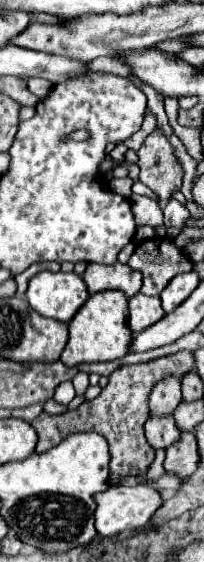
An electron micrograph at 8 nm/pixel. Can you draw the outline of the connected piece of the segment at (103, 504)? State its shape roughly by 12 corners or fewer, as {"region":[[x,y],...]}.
{"region":[[144,483],[96,493],[96,531],[144,527],[162,497]]}

